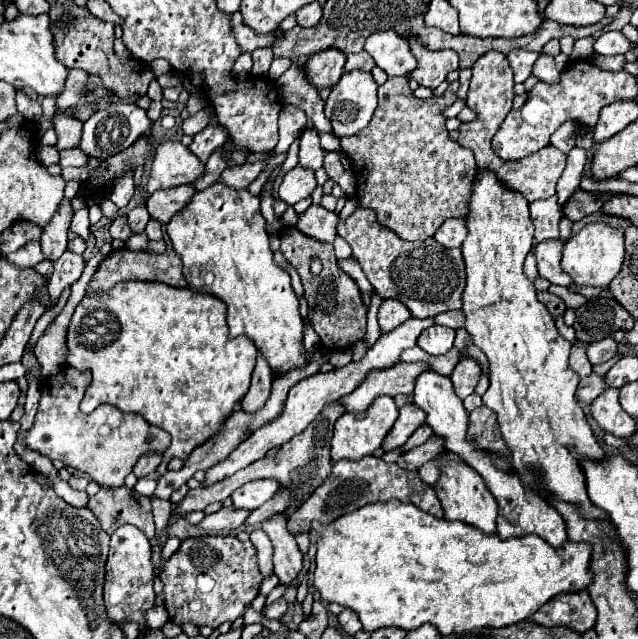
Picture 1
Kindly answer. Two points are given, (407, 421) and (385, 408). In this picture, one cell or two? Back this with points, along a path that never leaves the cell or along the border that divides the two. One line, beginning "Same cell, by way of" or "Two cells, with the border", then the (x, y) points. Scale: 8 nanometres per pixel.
Two cells, with the border (382, 448), (382, 445), (385, 444), (386, 435), (390, 434), (390, 431), (392, 430), (392, 427), (394, 426), (396, 419), (398, 419), (399, 409)

